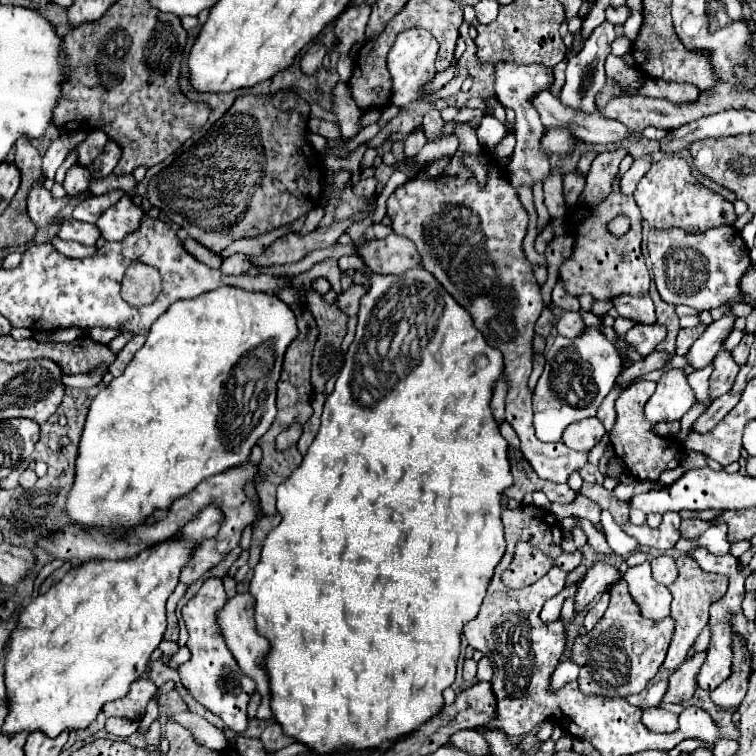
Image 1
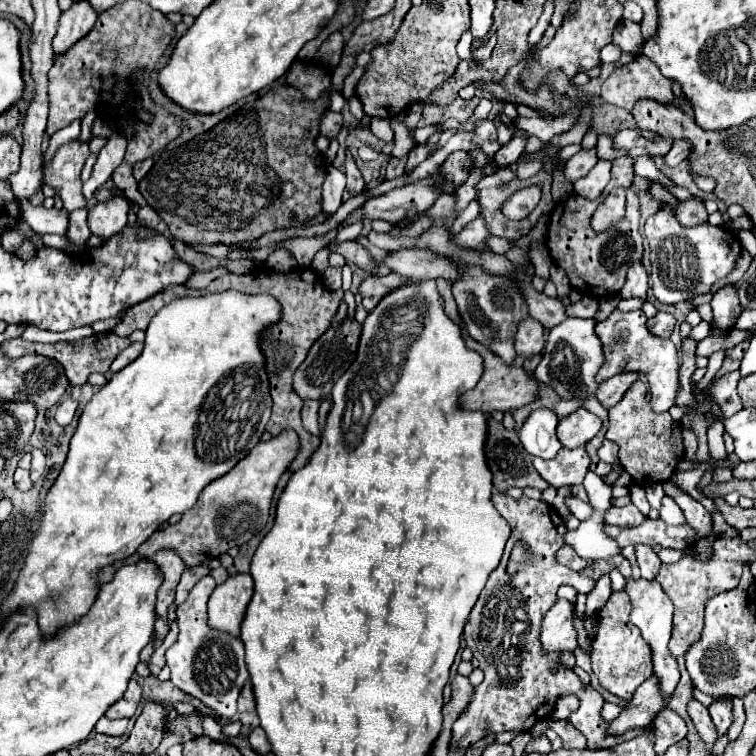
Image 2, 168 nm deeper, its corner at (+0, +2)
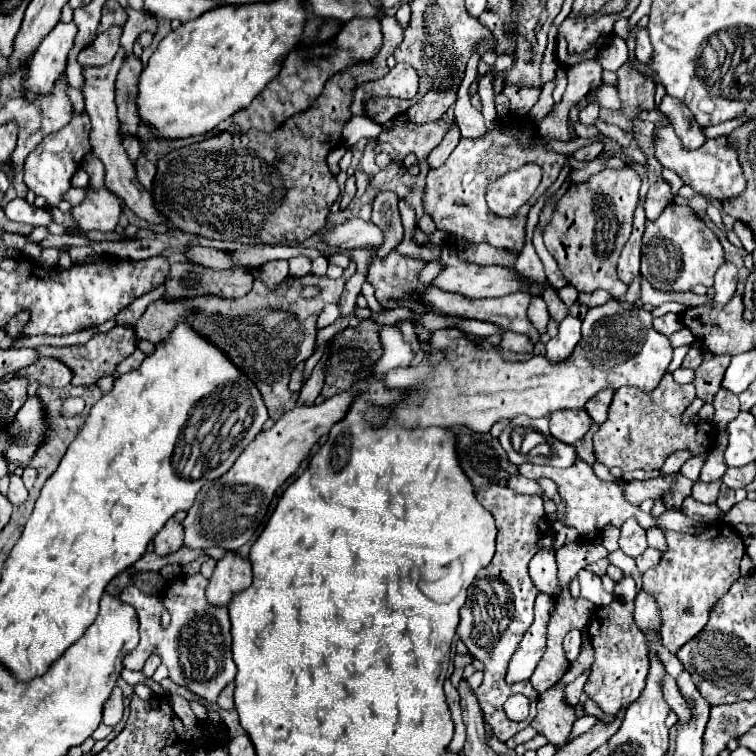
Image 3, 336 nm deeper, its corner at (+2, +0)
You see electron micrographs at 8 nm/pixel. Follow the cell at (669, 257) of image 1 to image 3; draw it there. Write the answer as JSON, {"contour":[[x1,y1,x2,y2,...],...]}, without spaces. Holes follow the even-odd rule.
{"contour":[[670,204,658,220,646,220,642,236,642,270,652,288,664,292,688,292,696,284,712,286,718,266,724,262,716,234,698,218,690,206]]}

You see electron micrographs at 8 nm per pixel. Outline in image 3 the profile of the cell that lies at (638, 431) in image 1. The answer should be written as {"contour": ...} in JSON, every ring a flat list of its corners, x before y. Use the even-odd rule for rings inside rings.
{"contour":[[671,373,662,378,654,392,640,392,632,386,616,390,608,410,608,420,594,434,596,460,608,468,618,466,624,472,632,472,636,468,658,470,664,460,678,450,688,450,692,456,706,456,714,446,714,426,702,422,698,414,692,416,692,422,682,422,682,414,694,398,694,386,680,386]]}

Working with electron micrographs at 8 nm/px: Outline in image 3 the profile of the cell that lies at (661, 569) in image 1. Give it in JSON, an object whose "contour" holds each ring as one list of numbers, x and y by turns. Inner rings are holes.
{"contour":[[628,520,620,528,620,550,632,558,640,556,648,548,646,532,636,524,636,520]]}

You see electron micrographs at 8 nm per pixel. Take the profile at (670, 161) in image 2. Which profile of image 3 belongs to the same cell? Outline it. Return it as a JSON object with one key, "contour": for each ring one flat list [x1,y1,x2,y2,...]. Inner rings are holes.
{"contour":[[664,96,662,104,660,104,660,112,668,118,668,122,672,124,676,136,680,138,680,142,688,148,688,150,696,150,704,144,704,128,700,124,696,124,692,112,676,98]]}

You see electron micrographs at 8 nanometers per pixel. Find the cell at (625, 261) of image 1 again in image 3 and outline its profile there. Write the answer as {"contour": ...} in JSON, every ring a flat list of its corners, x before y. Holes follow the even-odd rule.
{"contour":[[626,166,624,170,606,168,586,182,572,184,558,200,550,224,544,228,544,244,558,262,564,278,578,288,606,290,612,298,622,298,628,286,616,274,616,262,632,232,632,214,638,204,640,176]]}

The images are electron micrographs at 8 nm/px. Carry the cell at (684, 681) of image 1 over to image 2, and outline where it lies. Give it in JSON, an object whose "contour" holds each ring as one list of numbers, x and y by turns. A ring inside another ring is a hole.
{"contour":[[648,678,632,696,630,704,624,708,624,712,612,720,610,734,622,734,628,728,640,728,650,726,654,716,668,706,670,698,662,698,662,690,658,690,658,678]]}

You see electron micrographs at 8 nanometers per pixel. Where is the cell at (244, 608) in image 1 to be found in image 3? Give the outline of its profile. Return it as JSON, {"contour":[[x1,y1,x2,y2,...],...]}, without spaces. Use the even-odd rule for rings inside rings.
{"contour":[[226,552,214,568,210,582,206,586,206,596,214,606,228,606,232,594,248,588,252,584,250,560,238,556,236,552]]}

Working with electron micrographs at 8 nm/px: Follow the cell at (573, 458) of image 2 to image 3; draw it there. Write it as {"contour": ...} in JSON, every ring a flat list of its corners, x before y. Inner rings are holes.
{"contour":[[576,460,576,464,572,468,552,468,552,466,536,466,536,464,520,464,518,472,530,480,540,480,540,478,550,478,556,486,558,486,558,494,562,496,566,508,564,508,564,516,562,522,568,528,574,528,578,532,580,538,584,540,596,540,598,534,602,534,602,530,606,526,616,526,620,528,628,518,636,518,636,522,648,530,648,528,660,528,660,530,674,530,674,532,688,532,688,534,696,534,702,532,704,528,700,524,696,524,694,520,686,518,680,510,666,510,660,516,652,516,642,512,638,506,632,506,626,498,624,492,620,490,618,484,610,484,610,482,602,482,596,478,596,474,592,472,592,466,588,466,582,460]]}

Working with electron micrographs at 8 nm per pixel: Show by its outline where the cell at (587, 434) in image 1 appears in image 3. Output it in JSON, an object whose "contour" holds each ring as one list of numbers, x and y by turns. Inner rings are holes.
{"contour":[[560,410,550,416,550,434,566,444,574,444,580,440,588,428,592,426,592,418,586,410]]}

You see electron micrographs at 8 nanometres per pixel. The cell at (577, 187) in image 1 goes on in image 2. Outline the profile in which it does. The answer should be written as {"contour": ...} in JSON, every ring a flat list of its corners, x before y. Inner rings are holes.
{"contour":[[580,150,576,156,572,156,564,164,564,176,566,176,566,180,576,182,578,178,584,178,596,162,598,162,596,150]]}

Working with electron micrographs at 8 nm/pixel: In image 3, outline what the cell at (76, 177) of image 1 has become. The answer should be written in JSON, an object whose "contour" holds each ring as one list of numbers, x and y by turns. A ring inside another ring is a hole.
{"contour":[[14,198,12,202,8,202,4,212,10,220,32,224,32,226,48,226,52,222,52,216,46,210,28,204,24,198]]}

